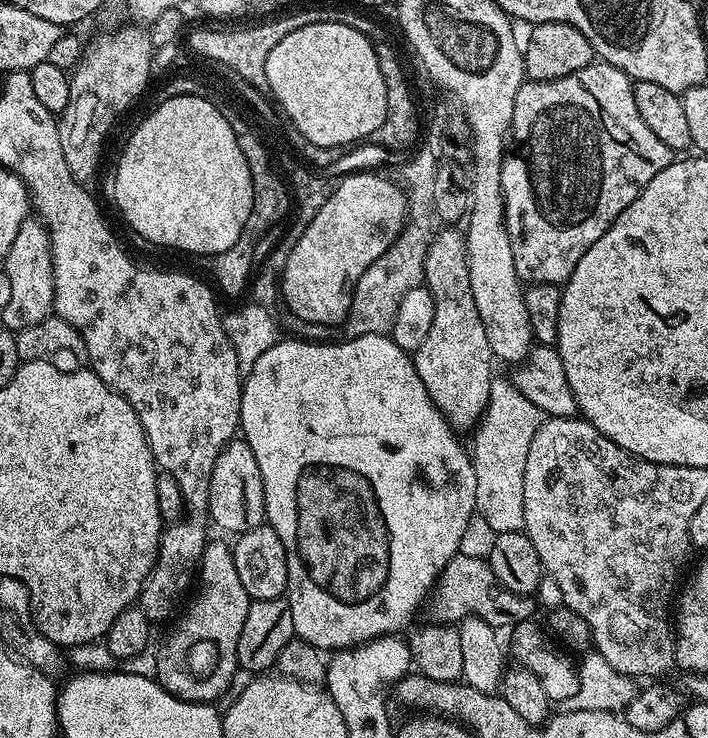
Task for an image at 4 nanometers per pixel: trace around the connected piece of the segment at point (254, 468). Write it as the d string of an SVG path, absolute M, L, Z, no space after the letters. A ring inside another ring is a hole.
M233 438L218 454L211 472L208 516L211 523L226 532L239 534L265 523L265 488L254 450L242 438Z

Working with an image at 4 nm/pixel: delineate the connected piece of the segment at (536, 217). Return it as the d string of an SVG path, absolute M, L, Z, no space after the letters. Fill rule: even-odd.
M593 62L586 65L582 70L574 70L574 74L566 74L557 80L528 80L518 90L514 98L514 114L510 125L510 151L505 155L503 164L500 165L500 185L504 196L504 225L510 238L510 246L514 250L514 266L521 281L529 285L554 284L563 285L570 278L578 258L610 230L622 210L642 194L642 190L654 178L654 174L662 174L666 166L670 166L674 159L674 153L646 122L642 122L642 114L638 114L638 102L634 102L634 81L631 76L626 75L622 70L603 62Z

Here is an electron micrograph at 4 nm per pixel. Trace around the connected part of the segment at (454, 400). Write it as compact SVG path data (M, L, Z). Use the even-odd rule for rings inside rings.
M452 226L439 229L428 241L424 263L424 284L434 298L434 326L426 334L426 342L418 346L414 363L418 378L426 386L437 408L453 429L475 429L487 408L490 388L494 379L494 357L486 326L474 306L474 290L470 290L468 251L463 231Z

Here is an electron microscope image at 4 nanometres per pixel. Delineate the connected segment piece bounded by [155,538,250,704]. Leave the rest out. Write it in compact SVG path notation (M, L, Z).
M215 538L204 546L200 559L198 580L204 585L188 613L175 621L176 629L159 645L156 653L155 679L170 694L192 704L219 701L223 692L229 691L231 680L238 669L238 634L242 634L242 622L246 622L246 610L250 598L242 590L238 570L234 570L232 549Z

